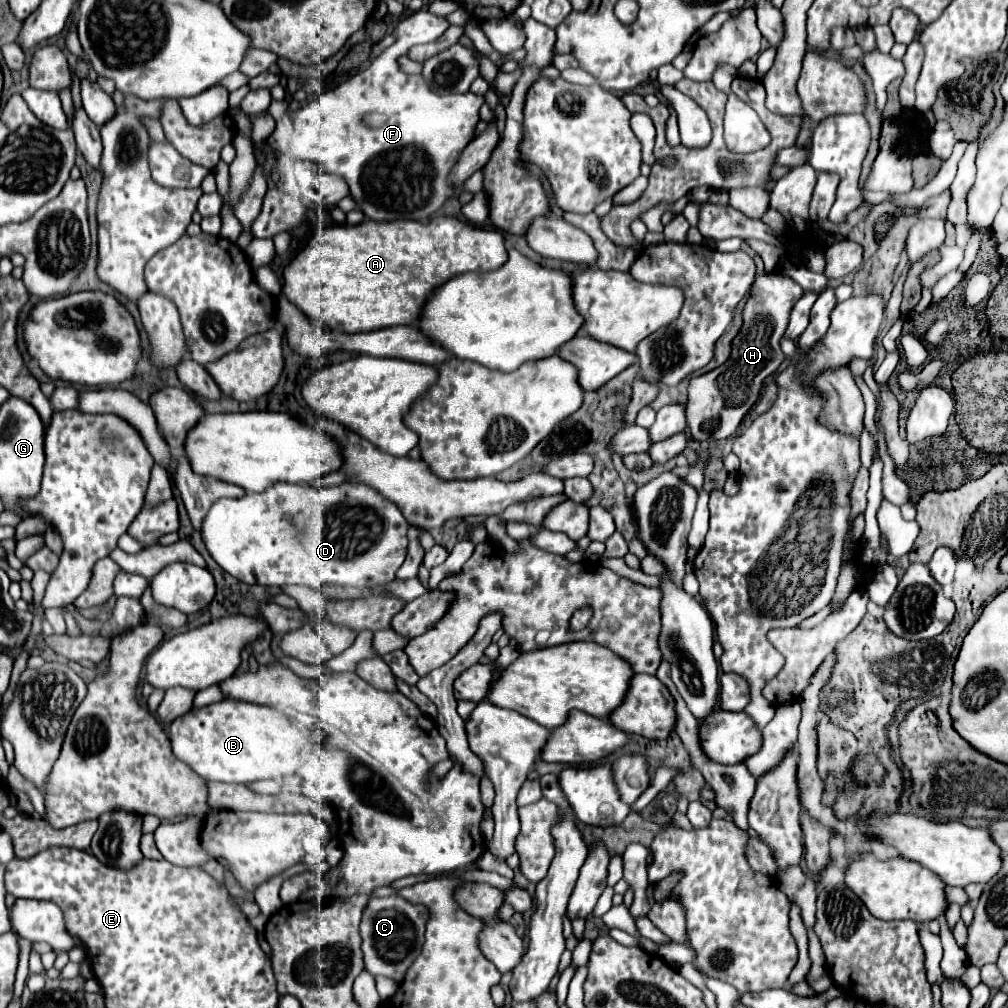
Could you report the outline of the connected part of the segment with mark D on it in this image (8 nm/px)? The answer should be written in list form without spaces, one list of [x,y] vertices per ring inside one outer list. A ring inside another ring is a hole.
[[[276,483],[262,493],[248,493],[242,499],[218,499],[204,519],[202,539],[214,557],[214,561],[244,583],[258,585],[308,585],[318,589],[326,583],[372,587],[384,585],[396,579],[396,571],[406,557],[406,529],[408,521],[400,513],[398,505],[384,501],[378,493],[372,493],[368,485],[336,485],[328,489],[316,489],[312,485]]]

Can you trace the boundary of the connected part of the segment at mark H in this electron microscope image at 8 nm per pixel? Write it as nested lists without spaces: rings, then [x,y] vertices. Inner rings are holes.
[[[778,271],[756,275],[750,285],[750,297],[742,309],[742,327],[732,339],[732,351],[728,361],[704,375],[690,379],[686,419],[692,439],[712,441],[734,435],[748,409],[756,403],[764,379],[776,373],[776,369],[784,361],[780,339],[788,327],[794,303],[802,297],[800,291],[802,289],[794,279]],[[726,399],[736,399],[736,403]]]

